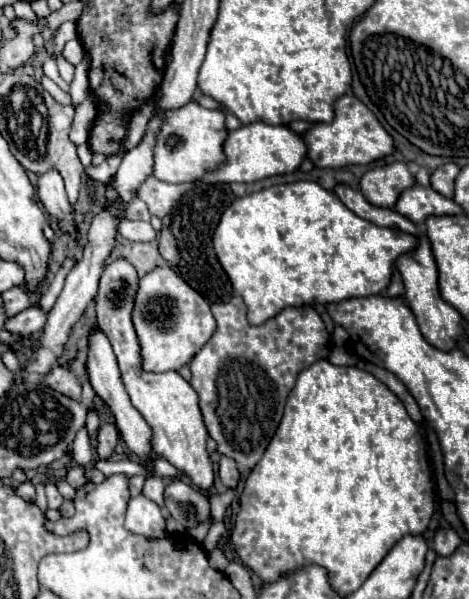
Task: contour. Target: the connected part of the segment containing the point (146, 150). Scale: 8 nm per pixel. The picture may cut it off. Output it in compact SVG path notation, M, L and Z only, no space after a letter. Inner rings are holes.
M148 122L148 128L146 128L146 136L140 140L140 144L136 148L132 148L132 152L128 152L116 172L116 176L112 178L112 186L118 190L120 198L124 202L130 202L134 198L134 188L138 188L138 184L142 184L142 180L146 180L146 176L152 174L152 148L154 148L154 128L150 128L150 122Z

